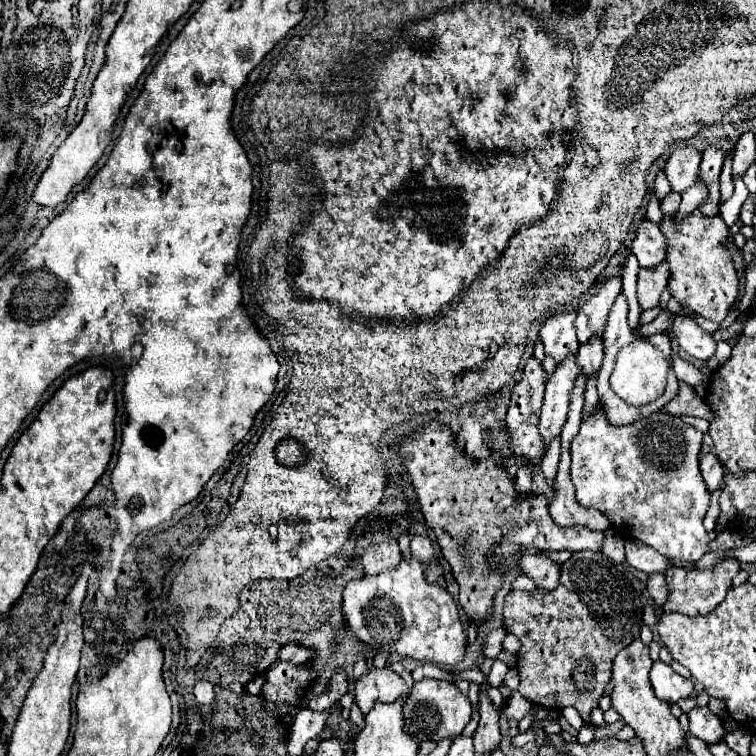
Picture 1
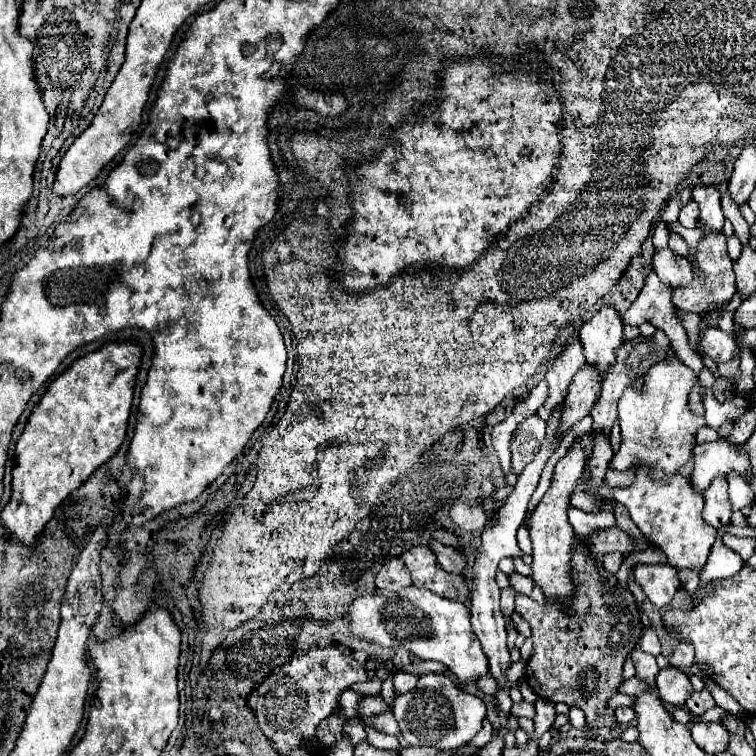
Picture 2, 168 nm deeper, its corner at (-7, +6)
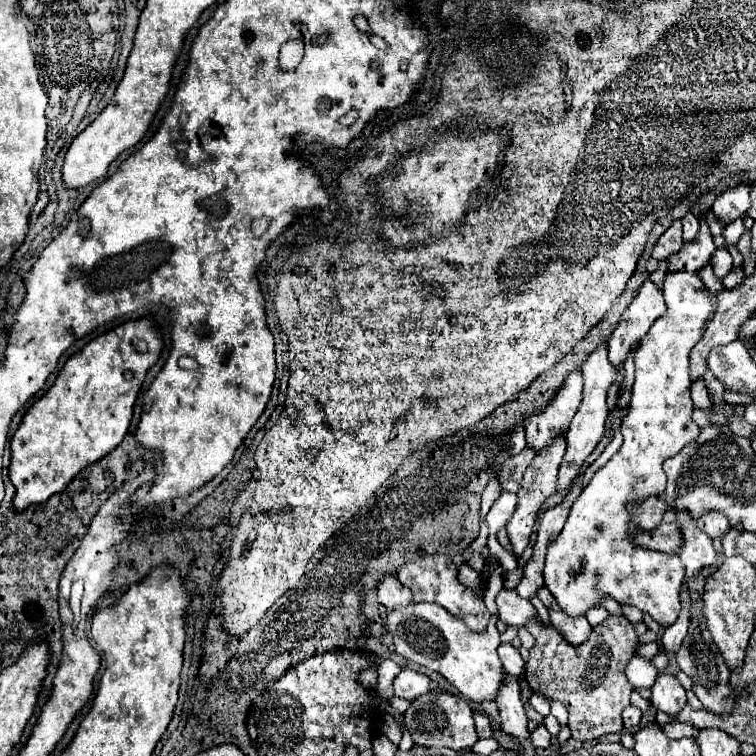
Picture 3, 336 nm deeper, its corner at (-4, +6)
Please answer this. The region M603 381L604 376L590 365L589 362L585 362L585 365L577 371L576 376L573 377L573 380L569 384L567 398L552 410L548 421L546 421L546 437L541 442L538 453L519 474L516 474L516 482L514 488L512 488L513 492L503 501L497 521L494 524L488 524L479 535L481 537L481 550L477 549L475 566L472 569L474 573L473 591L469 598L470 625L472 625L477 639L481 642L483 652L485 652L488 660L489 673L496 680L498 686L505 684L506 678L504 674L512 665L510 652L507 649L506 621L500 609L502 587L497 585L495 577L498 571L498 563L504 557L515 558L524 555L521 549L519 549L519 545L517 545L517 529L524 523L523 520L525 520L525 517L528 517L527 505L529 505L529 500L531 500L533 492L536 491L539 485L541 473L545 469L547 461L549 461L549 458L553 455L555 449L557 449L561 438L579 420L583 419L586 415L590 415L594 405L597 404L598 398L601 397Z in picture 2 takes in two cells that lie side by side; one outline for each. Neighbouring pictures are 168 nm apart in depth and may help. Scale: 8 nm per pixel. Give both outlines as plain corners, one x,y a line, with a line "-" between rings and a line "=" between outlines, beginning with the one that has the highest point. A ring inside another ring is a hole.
585,362
577,371
569,384
567,398
564,399
565,408
558,431
560,438
563,438
579,420
590,415
601,397
603,381
604,376
589,362
=
561,402
552,410
548,421
546,421
546,437
541,442
538,453
519,474
516,474
516,482
514,488
512,488
513,492
503,501
503,506
500,507
497,521
494,524
488,524
479,535
481,537
481,550
479,548
477,549
475,566
472,569
474,573
473,591
469,598
470,625
472,625
477,639
481,642
483,652
485,652
488,660
489,673
496,680
498,686
505,684
506,678
504,674
511,667
512,662
510,661
510,652
507,649
506,621
500,609
500,593
502,587
497,585
495,574
498,571
498,563
504,557
515,558
524,555
521,549
519,549
519,545
517,545
517,529
524,523
523,520
525,520
525,517
528,517
527,505
529,505
529,500
531,500
533,492
536,491
539,485
539,478
545,469
545,465
548,463
547,461
549,461
549,458
553,455
561,440
558,431
561,427
561,416
564,408
565,404

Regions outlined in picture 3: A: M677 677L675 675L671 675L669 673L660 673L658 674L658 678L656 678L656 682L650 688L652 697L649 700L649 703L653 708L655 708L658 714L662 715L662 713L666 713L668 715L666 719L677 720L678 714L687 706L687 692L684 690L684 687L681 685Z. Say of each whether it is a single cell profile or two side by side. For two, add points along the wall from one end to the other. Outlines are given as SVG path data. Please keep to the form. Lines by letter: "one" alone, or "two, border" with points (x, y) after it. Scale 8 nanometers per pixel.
A: one

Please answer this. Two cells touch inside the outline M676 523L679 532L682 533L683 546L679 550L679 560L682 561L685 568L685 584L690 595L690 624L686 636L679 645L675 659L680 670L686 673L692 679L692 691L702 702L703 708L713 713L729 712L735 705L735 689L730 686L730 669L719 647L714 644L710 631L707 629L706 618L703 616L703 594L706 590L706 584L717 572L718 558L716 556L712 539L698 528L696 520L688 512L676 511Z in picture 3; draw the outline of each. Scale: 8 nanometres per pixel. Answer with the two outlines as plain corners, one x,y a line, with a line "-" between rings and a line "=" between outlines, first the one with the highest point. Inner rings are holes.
676,511
676,523
682,533
683,546
679,550
679,560
685,568
685,578
693,576
698,569
718,565
712,539
698,528
696,520
688,512
=
717,565
705,566
694,572
693,576
689,576
684,582
691,600
690,624
686,636
677,649
675,659
678,661
680,670
692,679
692,691
702,702
703,708
719,714
729,712
734,708
735,689
729,683
730,669
726,665
722,652
719,652
719,647
714,644
710,631
707,629
706,618
703,616
703,594
706,584
714,572
717,572

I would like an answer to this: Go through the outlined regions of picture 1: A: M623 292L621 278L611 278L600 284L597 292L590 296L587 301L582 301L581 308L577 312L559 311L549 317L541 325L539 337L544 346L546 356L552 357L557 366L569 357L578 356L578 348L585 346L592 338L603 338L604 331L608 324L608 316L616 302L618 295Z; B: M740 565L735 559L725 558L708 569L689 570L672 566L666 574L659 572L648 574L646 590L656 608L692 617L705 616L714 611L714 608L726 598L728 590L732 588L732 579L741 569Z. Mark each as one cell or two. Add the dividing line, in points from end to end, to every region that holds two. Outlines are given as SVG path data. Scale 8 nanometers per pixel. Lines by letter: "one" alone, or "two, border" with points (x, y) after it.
A: two, border (577, 312), (573, 325), (577, 343), (580, 346)
B: two, border (665, 574), (667, 597), (665, 603), (660, 607)

